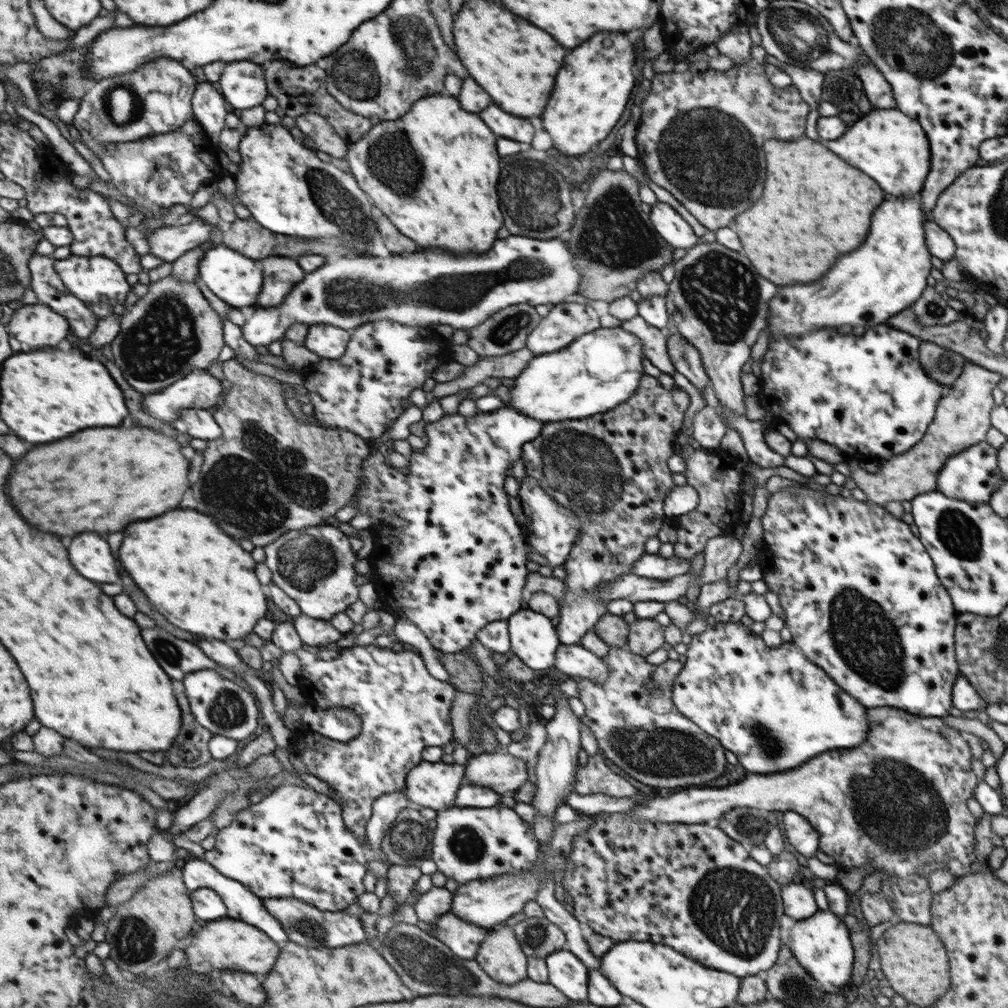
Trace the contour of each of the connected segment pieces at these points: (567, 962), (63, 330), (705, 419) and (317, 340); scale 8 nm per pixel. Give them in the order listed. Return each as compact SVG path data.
M566 948L544 957L548 983L571 1001L586 1001L589 989L589 970Z
M41 303L15 310L11 316L10 336L29 346L31 350L41 350L45 346L57 346L71 332L69 322L62 314Z
M704 405L692 418L692 436L701 449L720 450L720 441L728 431L712 406Z
M312 325L305 338L305 346L323 359L337 360L347 350L347 330L327 325Z

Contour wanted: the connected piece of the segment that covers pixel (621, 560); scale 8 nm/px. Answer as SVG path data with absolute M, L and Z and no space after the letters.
M645 373L642 374L641 378L641 384L639 384L638 388L634 390L634 393L631 394L629 398L626 398L625 401L622 402L621 405L614 406L613 409L608 410L606 413L599 413L595 414L593 417L587 417L587 418L580 418L575 420L560 420L557 422L546 422L542 426L541 433L539 433L539 437L535 438L534 440L529 440L529 442L525 442L525 444L522 445L521 449L521 460L523 461L523 468L525 470L526 476L530 476L531 478L534 478L538 485L542 487L543 490L546 491L547 494L550 495L551 498L554 499L555 502L558 502L560 506L565 506L568 508L577 518L580 520L580 529L578 532L577 538L574 540L573 548L570 550L569 557L567 558L567 561L564 562L563 567L566 572L566 575L562 579L564 582L564 585L566 586L566 590L564 590L564 600L562 600L560 604L559 614L558 614L558 620L557 620L557 626L559 626L559 642L563 642L565 646L579 644L579 642L582 641L583 635L586 634L587 631L593 630L595 624L598 622L598 618L602 616L602 614L606 613L606 607L604 606L605 603L607 603L607 600L600 600L596 594L594 594L595 591L598 591L603 585L606 585L607 583L610 583L611 581L614 581L615 578L621 577L622 574L632 573L631 569L633 569L633 564L635 561L638 560L639 557L642 556L642 554L645 552L643 550L643 544L645 544L645 540L647 538L653 538L653 536L656 536L656 534L659 532L660 526L662 525L662 521L664 520L664 514L663 509L661 509L661 506L663 506L663 498L665 498L665 494L669 492L673 488L673 484L671 484L671 478L669 478L669 466L667 464L668 458L671 457L671 454L673 454L673 440L675 440L675 436L677 436L677 432L680 432L679 428L681 428L682 425L682 418L685 412L685 409L689 406L689 399L688 394L681 389L677 383L674 383L673 387L671 387L670 390L663 389L661 385L659 384L659 381L653 376L646 375Z

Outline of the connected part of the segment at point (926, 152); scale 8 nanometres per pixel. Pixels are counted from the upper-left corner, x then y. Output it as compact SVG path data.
M896 108L871 110L865 118L851 124L841 138L825 146L831 146L839 158L851 162L851 166L863 170L869 178L875 178L890 198L919 195L930 170L931 150L925 131L917 120Z

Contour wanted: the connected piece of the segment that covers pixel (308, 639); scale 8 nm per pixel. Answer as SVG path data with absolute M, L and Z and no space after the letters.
M302 614L294 618L293 623L301 635L303 643L309 646L322 648L327 644L333 644L333 642L341 640L344 636L344 634L339 632L328 620L311 618L310 616Z

